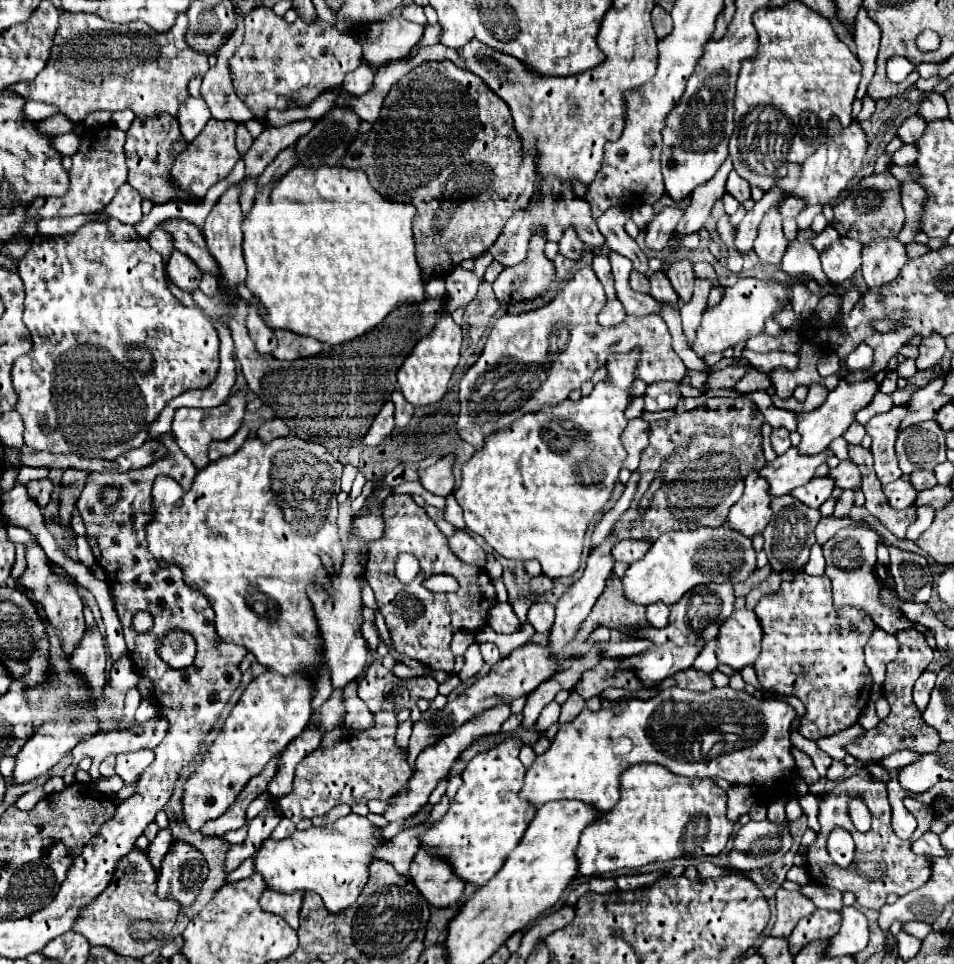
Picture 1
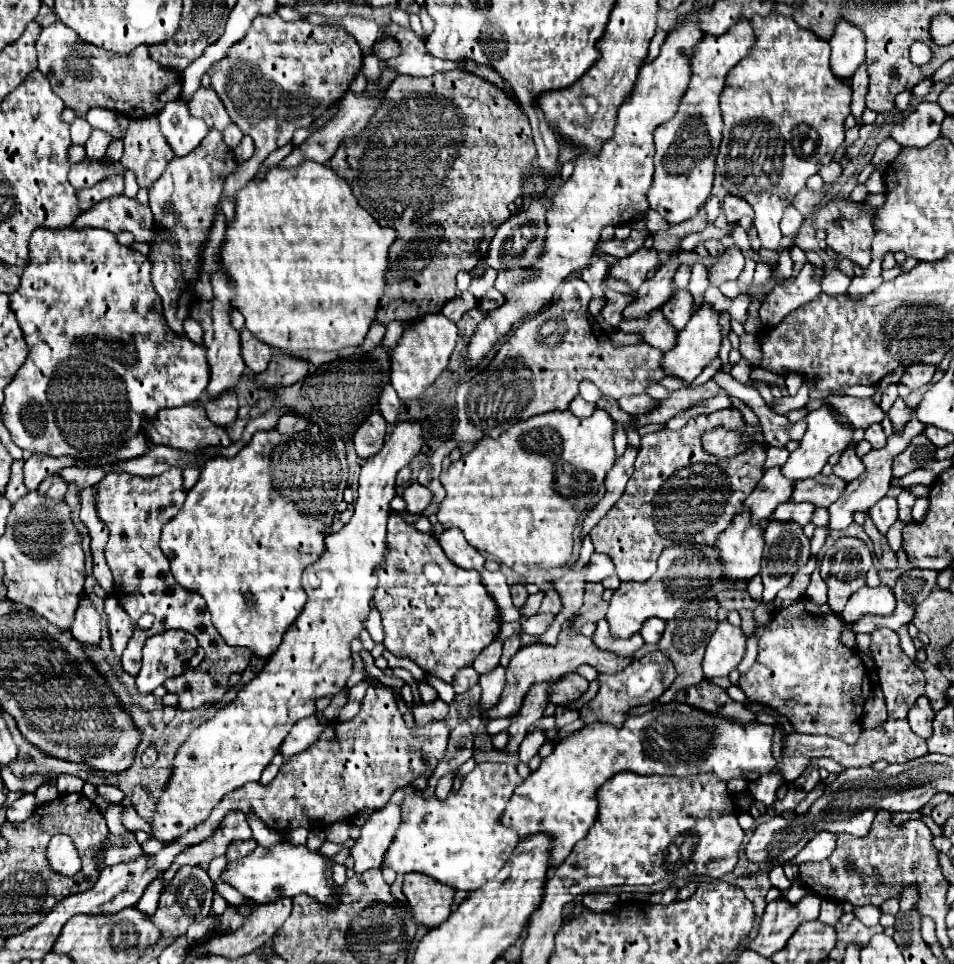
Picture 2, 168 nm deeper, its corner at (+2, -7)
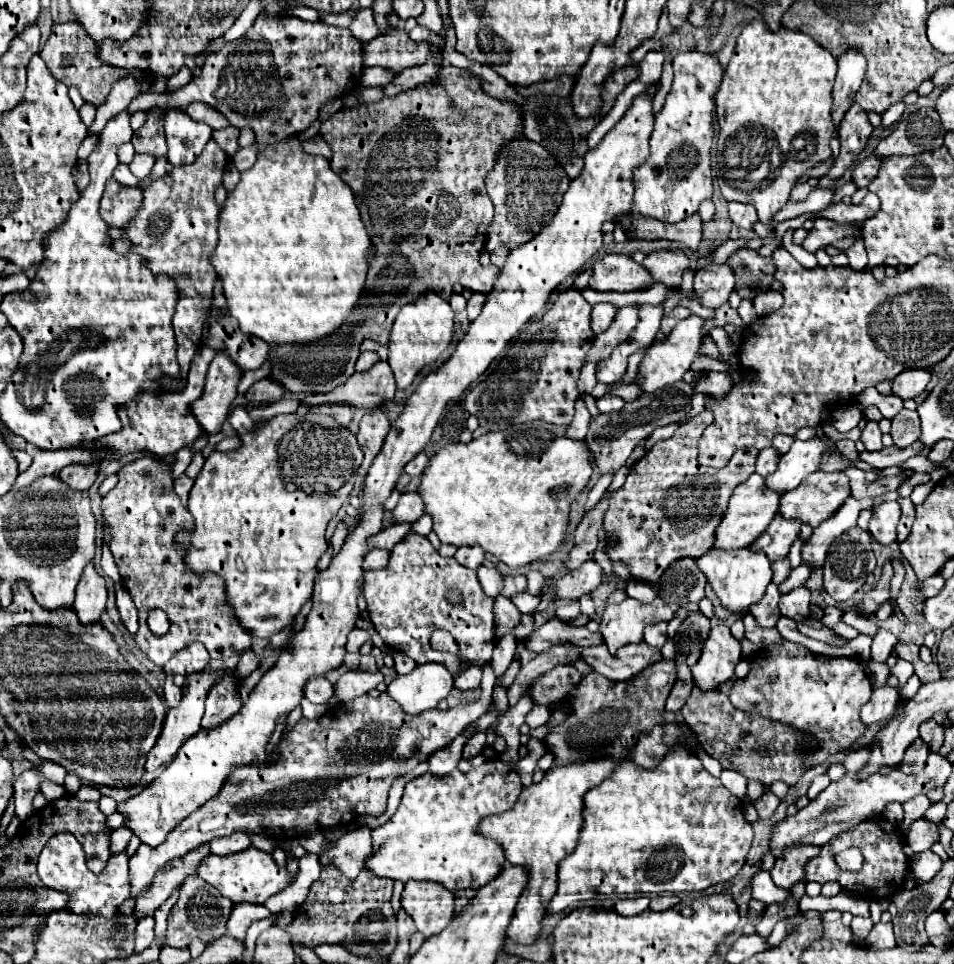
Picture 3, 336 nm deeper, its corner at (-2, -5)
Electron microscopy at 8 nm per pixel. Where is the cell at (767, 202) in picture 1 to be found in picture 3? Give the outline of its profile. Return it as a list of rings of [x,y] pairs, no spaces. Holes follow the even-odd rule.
[[[710,263],[694,275],[694,293],[698,295],[702,307],[716,309],[728,301],[734,291],[734,283],[736,275],[728,265]]]

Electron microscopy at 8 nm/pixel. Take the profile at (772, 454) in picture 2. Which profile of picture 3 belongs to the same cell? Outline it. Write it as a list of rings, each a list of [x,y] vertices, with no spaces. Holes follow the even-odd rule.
[[[772,447],[768,449],[762,449],[758,453],[758,459],[756,459],[756,473],[762,475],[762,477],[768,477],[772,471],[776,471],[776,463],[778,463],[778,455]]]

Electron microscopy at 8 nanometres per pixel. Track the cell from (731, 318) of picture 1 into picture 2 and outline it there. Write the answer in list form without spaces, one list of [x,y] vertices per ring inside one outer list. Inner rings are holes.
[[[702,305],[694,311],[690,321],[686,323],[684,331],[678,333],[678,343],[672,351],[664,353],[662,365],[668,371],[668,375],[676,375],[684,381],[696,379],[702,369],[718,357],[718,351],[722,347],[722,325],[720,325],[720,311],[716,311],[712,305]]]

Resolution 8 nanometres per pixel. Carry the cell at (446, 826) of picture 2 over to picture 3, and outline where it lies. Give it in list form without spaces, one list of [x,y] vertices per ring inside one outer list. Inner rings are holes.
[[[500,759],[486,760],[481,766],[470,770],[460,771],[454,769],[452,773],[438,777],[432,771],[426,771],[424,775],[412,779],[402,795],[400,807],[394,813],[390,821],[376,827],[372,831],[372,855],[366,859],[364,867],[372,871],[376,877],[388,877],[398,879],[402,883],[416,879],[416,881],[436,881],[448,891],[458,889],[480,889],[486,883],[490,883],[504,865],[504,855],[498,843],[492,839],[486,839],[484,835],[476,833],[476,825],[486,815],[500,815],[514,807],[522,783],[518,773]]]

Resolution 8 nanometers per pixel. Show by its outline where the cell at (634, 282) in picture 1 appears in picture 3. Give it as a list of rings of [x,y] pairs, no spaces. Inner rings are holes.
[[[598,303],[592,309],[592,331],[598,335],[600,331],[606,331],[616,315],[618,307],[612,303]]]

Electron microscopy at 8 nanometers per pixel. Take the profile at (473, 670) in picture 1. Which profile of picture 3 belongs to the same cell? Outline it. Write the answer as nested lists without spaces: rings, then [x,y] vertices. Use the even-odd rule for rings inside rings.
[[[470,667],[454,679],[454,685],[462,691],[474,689],[474,687],[480,687],[480,679],[482,679],[482,667]]]

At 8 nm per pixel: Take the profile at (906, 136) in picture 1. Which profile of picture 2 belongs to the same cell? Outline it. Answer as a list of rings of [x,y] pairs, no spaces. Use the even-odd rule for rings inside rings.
[[[888,137],[878,145],[872,163],[876,165],[876,169],[886,169],[894,161],[896,153],[900,153],[900,145],[896,145],[896,141],[892,141],[892,137]]]

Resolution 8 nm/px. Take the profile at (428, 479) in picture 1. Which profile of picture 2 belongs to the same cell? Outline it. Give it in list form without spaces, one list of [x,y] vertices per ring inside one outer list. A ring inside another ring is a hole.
[[[414,481],[404,489],[402,497],[406,499],[406,505],[408,505],[410,513],[422,513],[430,505],[434,495],[426,485],[420,485],[418,481]]]

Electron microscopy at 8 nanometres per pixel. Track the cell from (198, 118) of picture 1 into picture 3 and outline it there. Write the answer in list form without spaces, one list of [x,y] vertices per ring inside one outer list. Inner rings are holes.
[[[172,109],[164,115],[164,129],[168,143],[166,159],[172,167],[194,163],[212,137],[212,129],[206,123],[196,123],[178,109]]]

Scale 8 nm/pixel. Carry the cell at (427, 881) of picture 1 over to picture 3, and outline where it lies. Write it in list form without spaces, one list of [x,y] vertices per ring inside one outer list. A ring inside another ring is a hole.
[[[408,881],[402,891],[402,909],[414,919],[422,935],[432,937],[452,921],[454,895],[440,883]]]

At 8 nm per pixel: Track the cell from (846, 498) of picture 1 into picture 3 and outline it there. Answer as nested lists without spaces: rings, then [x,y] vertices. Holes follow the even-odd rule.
[[[800,563],[796,569],[792,569],[792,571],[790,571],[788,579],[786,579],[784,583],[780,583],[780,585],[778,585],[780,595],[790,593],[790,591],[794,591],[794,589],[802,587],[802,585],[806,583],[806,579],[808,579],[808,577],[810,577],[810,569],[808,569],[804,563]]]

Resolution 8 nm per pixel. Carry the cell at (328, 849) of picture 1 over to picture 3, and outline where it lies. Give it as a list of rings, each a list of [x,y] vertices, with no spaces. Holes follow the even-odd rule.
[[[248,847],[236,855],[226,855],[226,857],[208,855],[208,859],[204,859],[204,863],[200,863],[198,867],[198,877],[210,883],[212,887],[216,887],[222,893],[222,897],[230,899],[232,903],[260,903],[262,905],[268,897],[276,895],[278,891],[290,885],[288,871],[280,869],[274,863],[272,855],[256,847]]]

